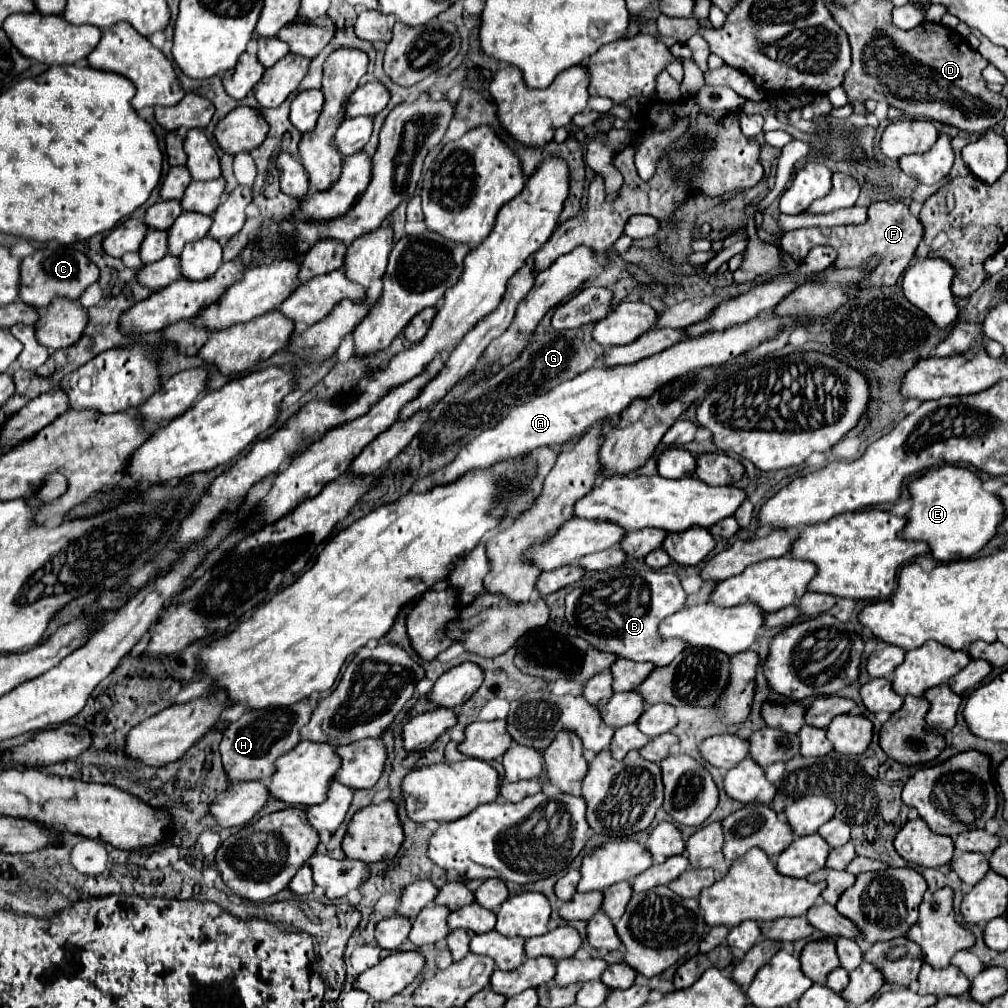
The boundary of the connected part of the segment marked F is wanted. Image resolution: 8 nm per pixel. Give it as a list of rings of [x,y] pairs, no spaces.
[[[877,201],[871,203],[871,215],[867,215],[867,221],[861,225],[843,225],[843,227],[833,227],[833,229],[821,229],[818,227],[801,228],[788,231],[783,235],[781,247],[785,253],[789,253],[793,259],[803,261],[805,255],[809,253],[811,247],[815,245],[833,245],[839,251],[839,257],[833,267],[857,267],[863,261],[867,261],[871,255],[881,257],[881,265],[867,275],[863,281],[863,287],[873,287],[873,285],[895,285],[901,273],[907,269],[909,261],[913,259],[917,245],[923,237],[923,225],[921,221],[911,215],[909,207],[903,201],[887,203],[887,201]]]

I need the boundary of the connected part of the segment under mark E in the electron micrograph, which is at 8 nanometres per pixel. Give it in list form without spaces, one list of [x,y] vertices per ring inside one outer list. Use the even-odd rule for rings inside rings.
[[[943,465],[913,479],[909,485],[911,509],[901,537],[907,541],[925,541],[937,561],[957,561],[973,557],[989,539],[995,537],[1005,509],[997,495],[983,491],[981,479],[969,469]]]

